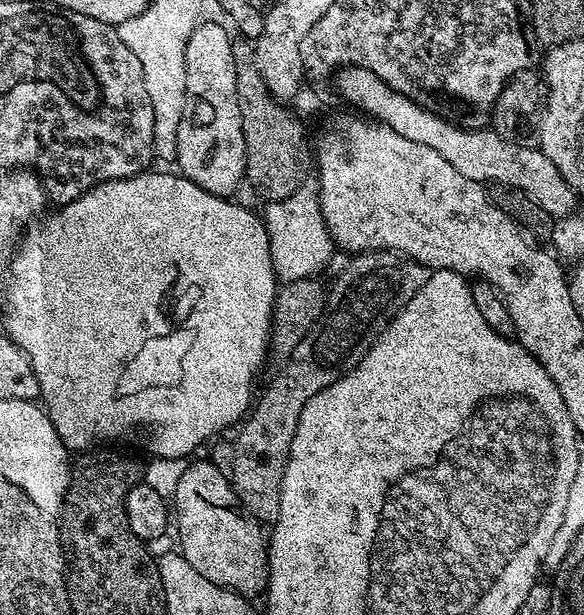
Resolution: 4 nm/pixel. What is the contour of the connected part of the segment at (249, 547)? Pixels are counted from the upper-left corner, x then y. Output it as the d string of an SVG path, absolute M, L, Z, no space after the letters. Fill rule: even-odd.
M189 461L186 472L182 472L182 480L178 480L174 495L174 530L176 526L176 534L180 537L179 553L195 570L202 572L206 580L241 596L263 595L268 588L268 548L265 531L264 534L260 531L263 530L261 523L249 516L225 471L223 474L212 462L195 461Z

